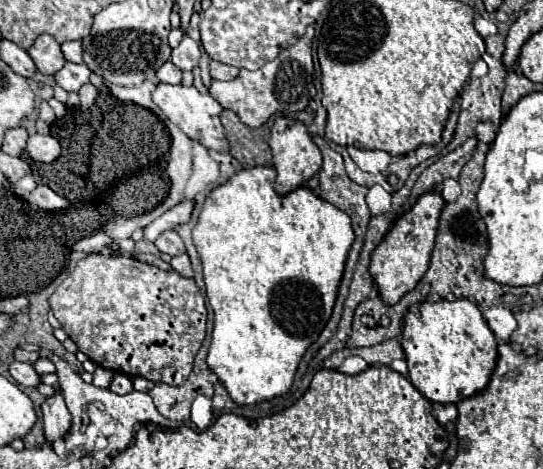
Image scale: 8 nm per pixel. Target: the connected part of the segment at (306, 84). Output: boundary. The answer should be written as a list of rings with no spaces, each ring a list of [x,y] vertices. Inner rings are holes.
[[[313,26],[307,28],[307,34],[287,50],[283,50],[275,60],[267,62],[259,70],[239,70],[239,76],[223,82],[213,80],[209,86],[209,94],[225,108],[239,116],[239,120],[249,128],[263,126],[271,116],[281,112],[301,112],[311,98],[315,98],[315,82],[313,82],[313,60],[311,60],[311,40]]]

